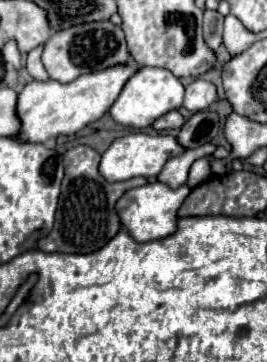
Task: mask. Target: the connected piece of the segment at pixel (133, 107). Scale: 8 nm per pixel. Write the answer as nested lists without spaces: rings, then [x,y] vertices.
[[[141,68],[121,90],[119,98],[115,100],[115,104],[111,106],[109,114],[113,116],[113,120],[121,126],[129,126],[129,128],[149,128],[157,118],[161,118],[163,114],[181,108],[183,104],[183,94],[185,88],[179,82],[177,76],[173,76],[169,70],[165,68]]]

